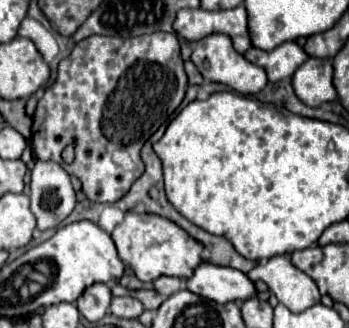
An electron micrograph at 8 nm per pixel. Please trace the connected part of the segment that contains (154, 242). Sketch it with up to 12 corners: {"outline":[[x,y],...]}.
{"outline":[[126,212],[118,256],[142,282],[190,278],[202,244],[158,214]]}

